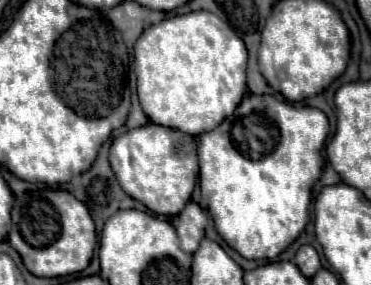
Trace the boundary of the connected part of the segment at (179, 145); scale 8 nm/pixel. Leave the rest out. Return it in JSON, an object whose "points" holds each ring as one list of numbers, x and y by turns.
{"points":[[147,123,117,137,109,151,111,169,121,189,157,215,177,215,191,199,197,181,197,143,171,127]]}

